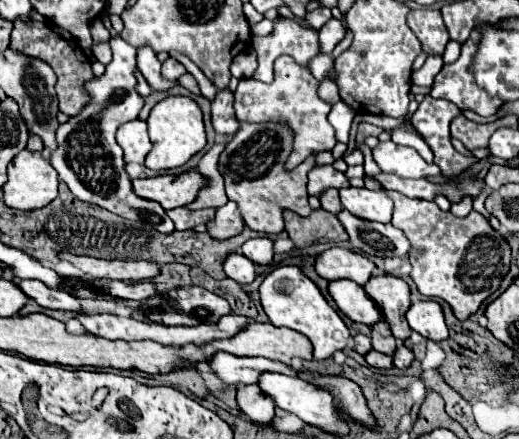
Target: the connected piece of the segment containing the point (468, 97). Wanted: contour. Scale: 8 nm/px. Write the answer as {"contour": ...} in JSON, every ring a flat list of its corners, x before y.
{"contour":[[473,31,471,37,461,45,461,55,459,55,459,59,457,59,455,63,443,65,443,69,439,71,439,75,435,77,435,81,433,81,433,85,431,85,429,95,435,97,435,99,451,101,451,103,455,103,459,109,471,109,471,111,475,111,475,113,481,115,481,117,491,117,491,115,495,115,495,113,501,109,503,101,501,101,499,97,489,97,489,93,483,91,483,89,475,83,475,79,473,79,471,65,473,65,473,57,475,57,475,53,477,53,479,41,481,41,481,33]]}

